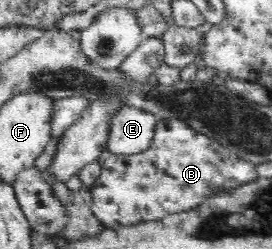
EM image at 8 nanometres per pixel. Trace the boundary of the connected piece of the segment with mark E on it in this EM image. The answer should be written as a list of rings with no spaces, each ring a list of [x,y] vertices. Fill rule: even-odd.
[[[129,105],[113,115],[107,148],[113,155],[138,155],[145,152],[154,137],[158,118]]]

